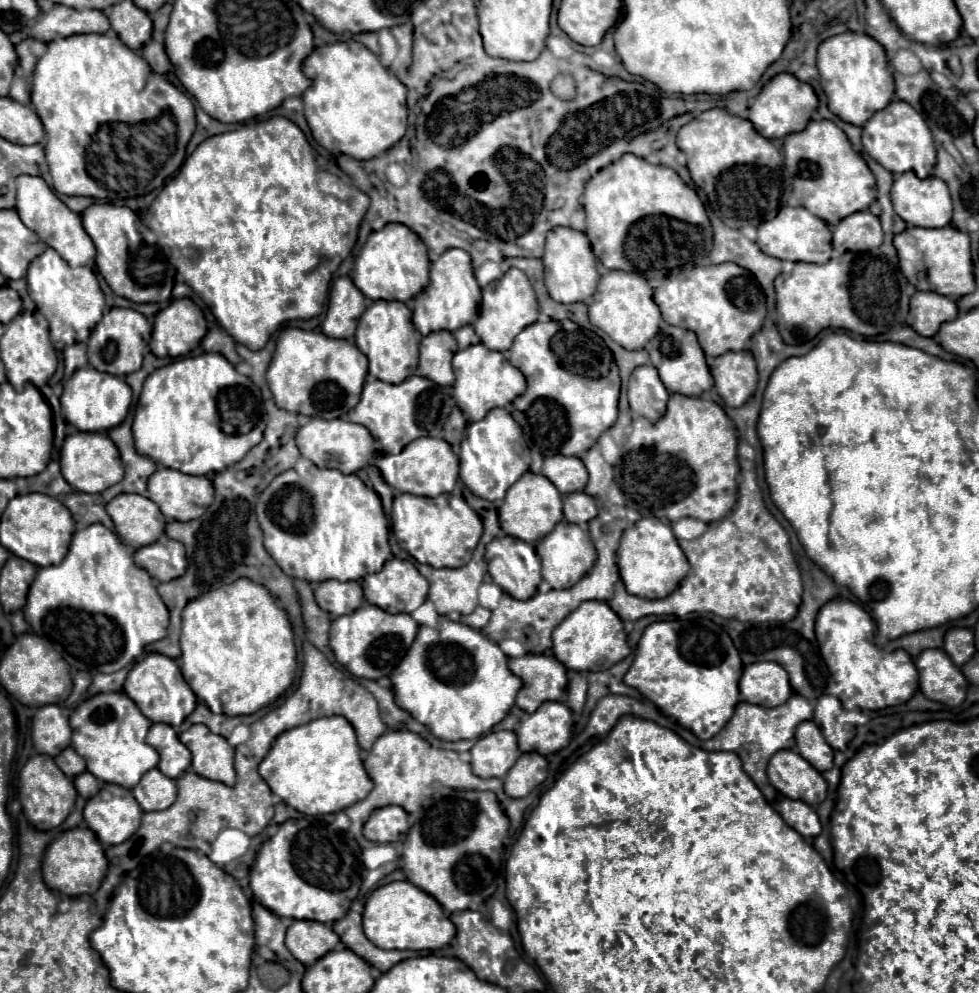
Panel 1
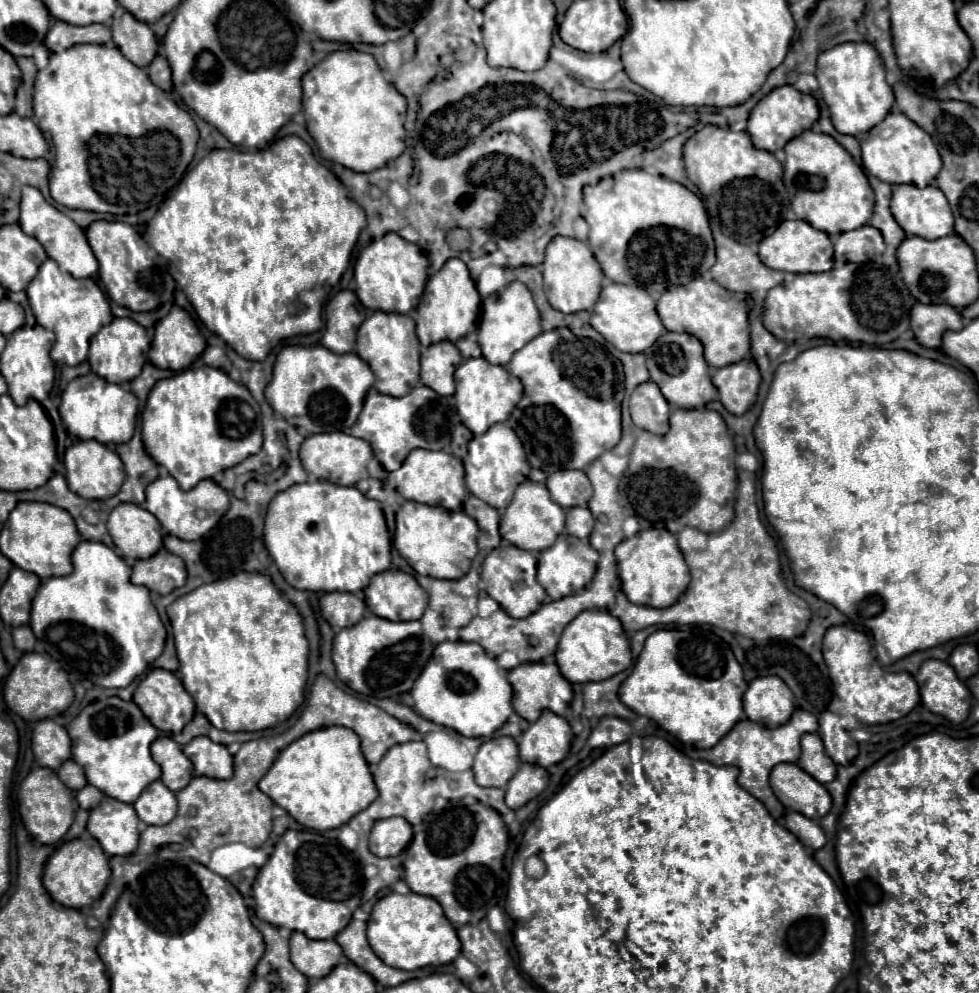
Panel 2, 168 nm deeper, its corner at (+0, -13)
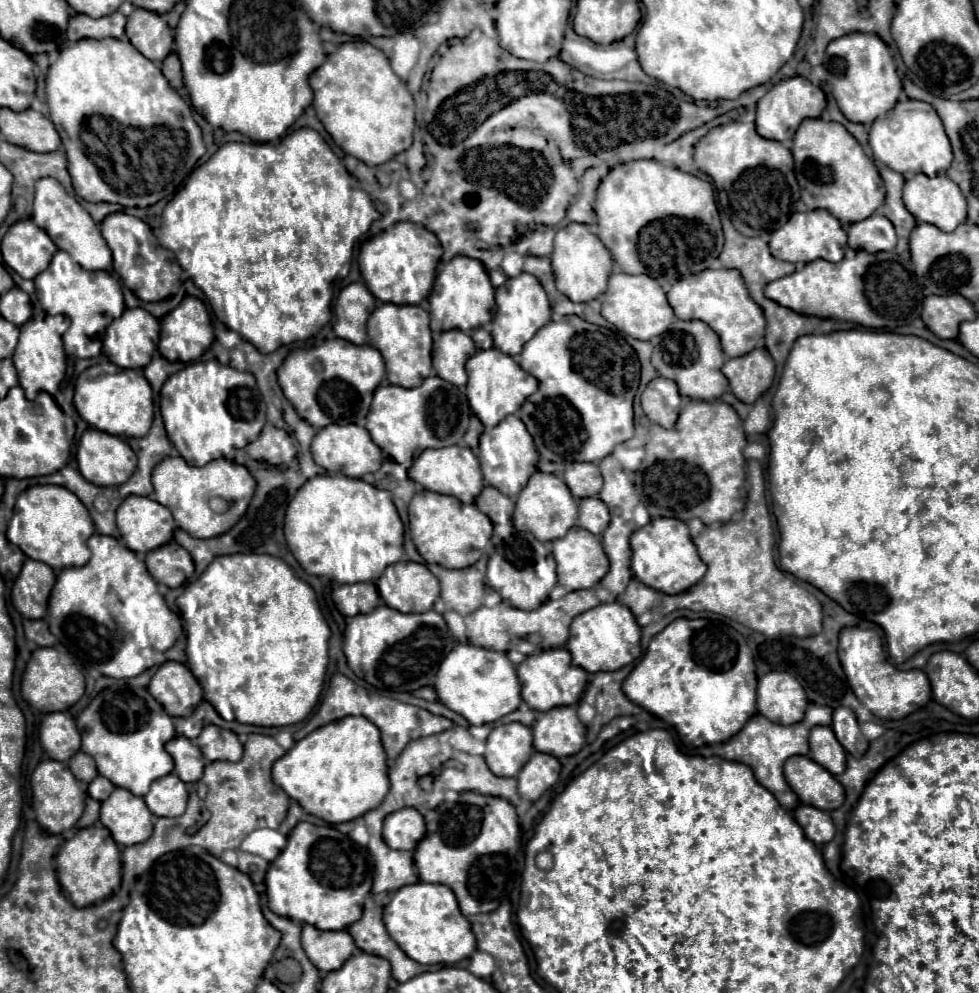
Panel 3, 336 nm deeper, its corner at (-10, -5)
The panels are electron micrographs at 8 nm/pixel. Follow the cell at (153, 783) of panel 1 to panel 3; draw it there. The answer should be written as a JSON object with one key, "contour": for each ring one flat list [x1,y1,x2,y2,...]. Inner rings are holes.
{"contour":[[167,774,151,784,145,804,155,816,181,816,187,808,187,786,177,774]]}

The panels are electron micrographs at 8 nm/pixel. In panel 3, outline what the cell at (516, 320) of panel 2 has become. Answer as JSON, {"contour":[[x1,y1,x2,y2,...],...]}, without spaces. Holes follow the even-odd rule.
{"contour":[[521,272,515,278,507,278,507,282,497,288,495,298,497,298,497,314,493,318,493,328,491,328,493,344,505,354,515,356,523,350,523,344,529,342,537,334,537,330,551,320,551,306,547,294,533,274]]}

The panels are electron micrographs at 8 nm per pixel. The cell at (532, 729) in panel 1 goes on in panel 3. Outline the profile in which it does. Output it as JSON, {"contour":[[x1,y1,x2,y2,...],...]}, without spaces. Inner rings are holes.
{"contour":[[557,706,533,724,533,746,537,752,545,752,555,758,571,756,581,750,583,742,585,726,569,706]]}

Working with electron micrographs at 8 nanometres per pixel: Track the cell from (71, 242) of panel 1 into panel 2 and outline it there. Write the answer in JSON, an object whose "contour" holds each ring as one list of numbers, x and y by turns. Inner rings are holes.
{"contour":[[33,186,23,188,19,226,23,228,25,234,35,236,43,244,47,256,53,258,61,266,61,270,73,274,75,278,91,278,97,274,97,258,93,258,93,250,89,250,89,242,85,242,85,232,71,218,67,218,57,208,53,208,43,198,43,194]]}

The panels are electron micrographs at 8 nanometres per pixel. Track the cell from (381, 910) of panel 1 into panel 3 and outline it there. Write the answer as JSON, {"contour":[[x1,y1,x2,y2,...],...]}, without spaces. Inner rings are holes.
{"contour":[[417,882,399,888,385,906,383,922,397,946,419,964,455,964,475,952,475,934,461,914,457,898,449,886]]}

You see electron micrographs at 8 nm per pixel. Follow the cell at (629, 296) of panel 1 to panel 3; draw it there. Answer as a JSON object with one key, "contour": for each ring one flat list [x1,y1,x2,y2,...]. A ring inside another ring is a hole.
{"contour":[[623,272,611,274,609,286,607,286,605,294,601,296,601,306,603,306,601,308,603,318,607,318,621,332,625,332,637,340,651,340,651,338,663,334,663,330,667,330,669,324,675,320,675,314,667,302,663,288,647,274,637,274,637,276,623,274]]}

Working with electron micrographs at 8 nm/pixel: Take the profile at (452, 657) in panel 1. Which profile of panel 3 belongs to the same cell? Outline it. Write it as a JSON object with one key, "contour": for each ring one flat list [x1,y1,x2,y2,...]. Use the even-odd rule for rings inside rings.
{"contour":[[467,642,457,644,455,650,451,650,451,654,443,660,437,672,435,690,447,708,465,716,475,726,495,722,517,710,521,704,521,686,509,658,495,650,477,648]]}

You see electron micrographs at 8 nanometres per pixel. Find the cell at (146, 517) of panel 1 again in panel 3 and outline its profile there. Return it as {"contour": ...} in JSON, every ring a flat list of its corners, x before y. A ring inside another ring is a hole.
{"contour":[[127,496,117,508,117,528,125,546,133,552,149,552,173,538,171,510,143,496]]}

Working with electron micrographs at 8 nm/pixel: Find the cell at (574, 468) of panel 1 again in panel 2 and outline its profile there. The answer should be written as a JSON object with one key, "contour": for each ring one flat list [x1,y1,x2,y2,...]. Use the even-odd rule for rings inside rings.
{"contour":[[559,470,547,478,547,490,551,492,551,498,563,506,587,506,587,500,591,498,591,482,581,470]]}

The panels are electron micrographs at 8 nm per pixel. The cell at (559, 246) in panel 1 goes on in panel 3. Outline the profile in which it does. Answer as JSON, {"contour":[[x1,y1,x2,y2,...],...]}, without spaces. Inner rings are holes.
{"contour":[[569,224,561,228,555,236,555,248,551,254,555,286,573,302,589,302,595,300,607,288,607,278,613,268,613,260,609,250,601,244,601,240,587,230,585,224]]}

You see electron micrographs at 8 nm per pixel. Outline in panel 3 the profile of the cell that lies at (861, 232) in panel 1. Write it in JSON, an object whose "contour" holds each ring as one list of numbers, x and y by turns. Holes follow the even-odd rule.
{"contour":[[873,214,863,222,851,224,847,234,849,234,849,246,853,250,865,250,871,254,881,250,893,250,897,244,895,228,881,214]]}

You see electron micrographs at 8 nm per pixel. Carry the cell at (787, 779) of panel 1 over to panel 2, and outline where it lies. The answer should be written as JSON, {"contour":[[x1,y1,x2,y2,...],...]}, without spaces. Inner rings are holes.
{"contour":[[777,764,769,776,777,800,807,818,823,818,831,808,831,796,823,784,811,778,797,764]]}

